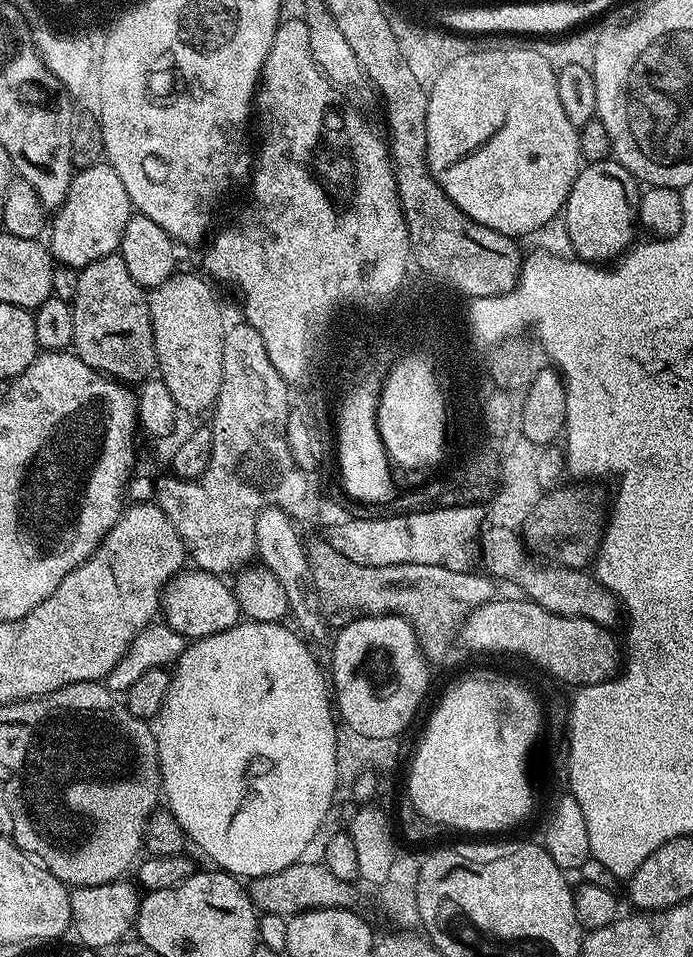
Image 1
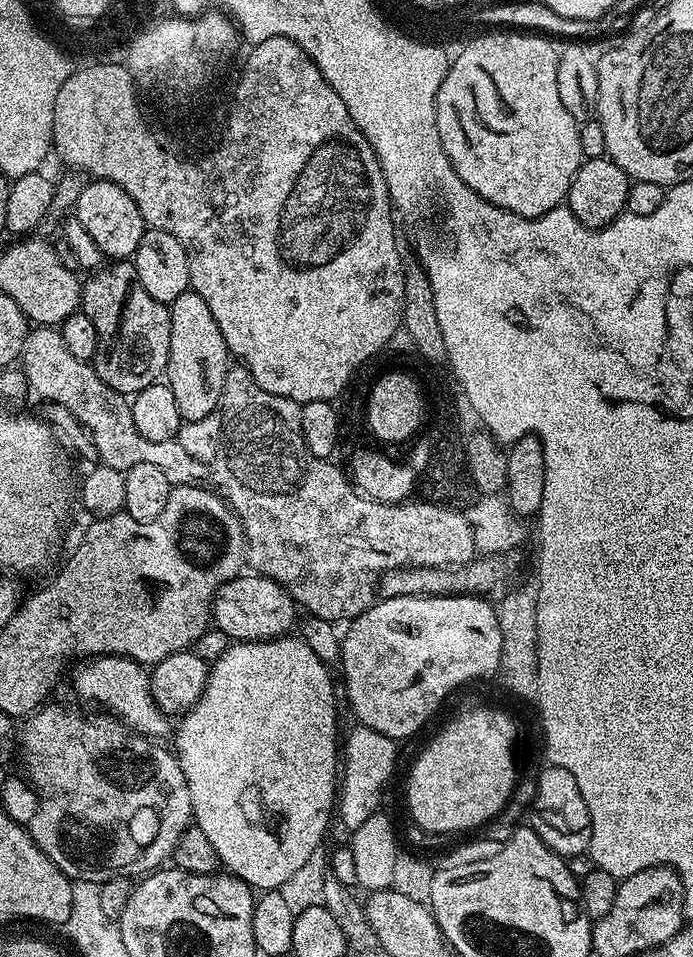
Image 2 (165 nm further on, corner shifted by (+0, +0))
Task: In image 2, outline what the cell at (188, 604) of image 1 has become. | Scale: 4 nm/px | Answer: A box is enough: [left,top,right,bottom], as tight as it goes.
[212,574,298,641]

